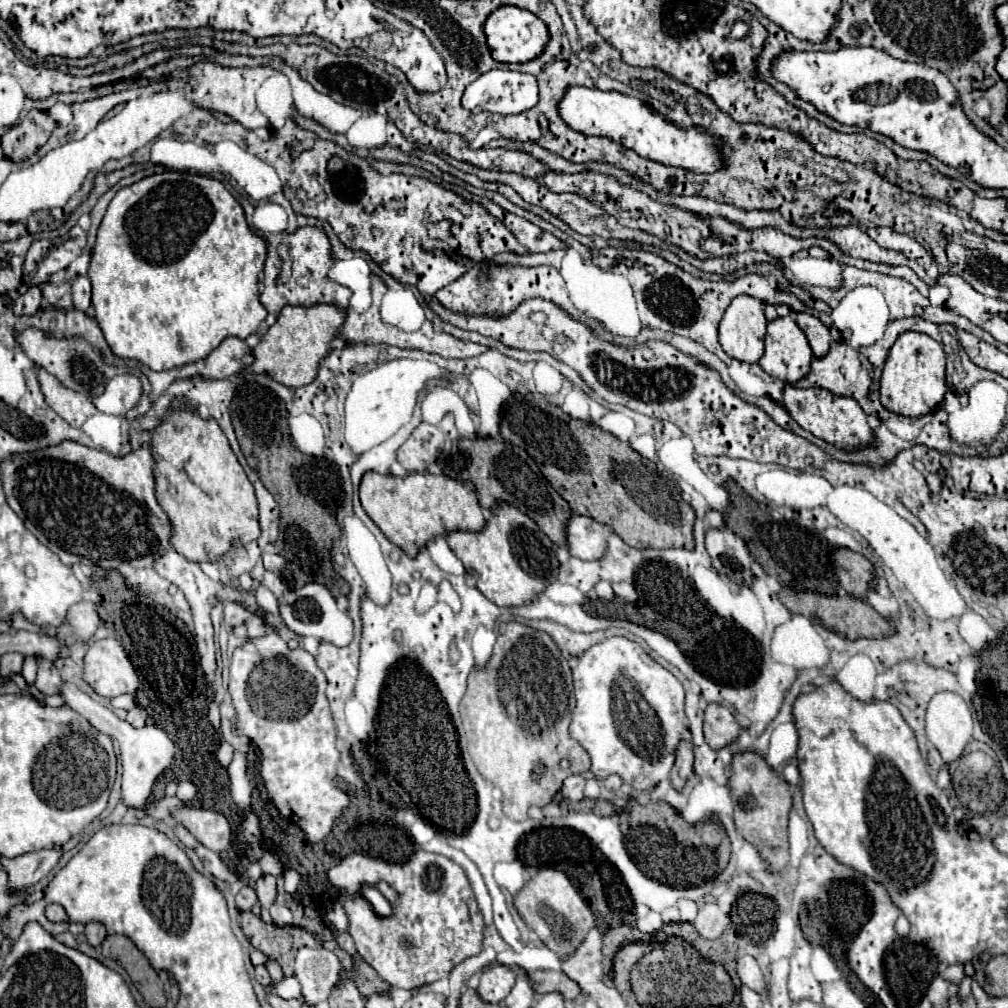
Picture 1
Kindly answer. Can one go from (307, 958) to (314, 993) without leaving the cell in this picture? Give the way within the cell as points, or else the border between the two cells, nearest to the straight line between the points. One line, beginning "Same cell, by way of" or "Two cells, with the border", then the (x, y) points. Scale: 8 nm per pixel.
Same cell, by way of (311, 977)

